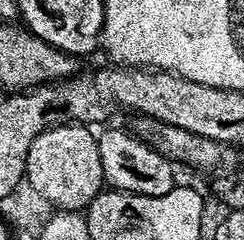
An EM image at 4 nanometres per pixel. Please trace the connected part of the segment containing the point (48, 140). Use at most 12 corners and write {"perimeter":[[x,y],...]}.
{"perimeter":[[50,126],[30,144],[26,179],[80,212],[105,189],[97,135]]}

